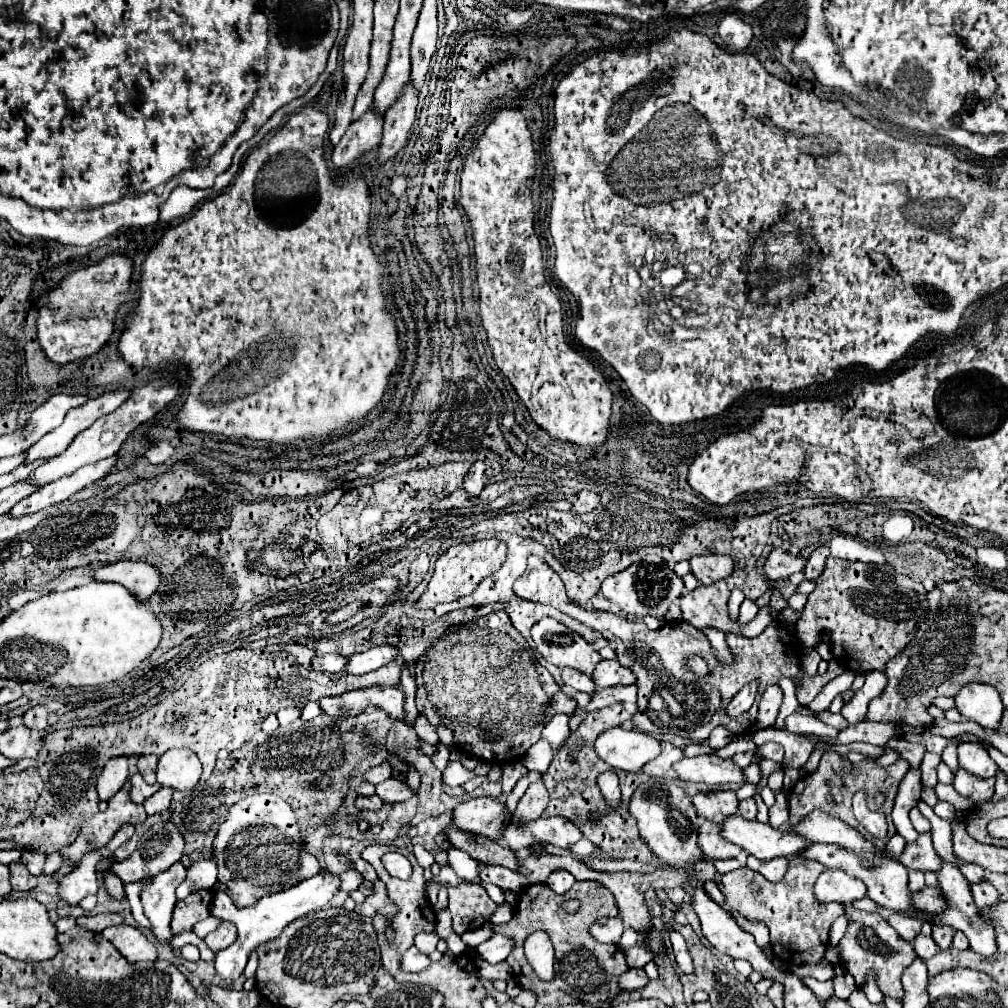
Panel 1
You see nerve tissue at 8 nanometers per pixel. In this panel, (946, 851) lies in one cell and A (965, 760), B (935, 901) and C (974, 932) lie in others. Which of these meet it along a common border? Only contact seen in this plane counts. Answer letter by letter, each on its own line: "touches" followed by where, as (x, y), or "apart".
A: apart
B: apart
C: touches (949, 861)

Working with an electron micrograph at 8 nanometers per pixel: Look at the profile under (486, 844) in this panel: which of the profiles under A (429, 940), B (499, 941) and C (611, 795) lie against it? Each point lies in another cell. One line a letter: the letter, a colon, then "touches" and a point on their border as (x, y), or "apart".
A: apart
B: apart
C: apart

